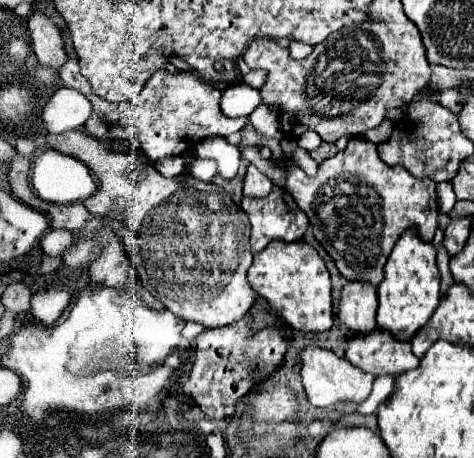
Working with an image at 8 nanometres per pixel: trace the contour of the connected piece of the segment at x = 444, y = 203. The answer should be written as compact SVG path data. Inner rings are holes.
M446 181L446 183L438 183L436 191L438 191L440 213L449 214L450 211L452 211L452 207L454 207L454 203L456 203L456 195L454 195L450 183L448 183L448 181Z

